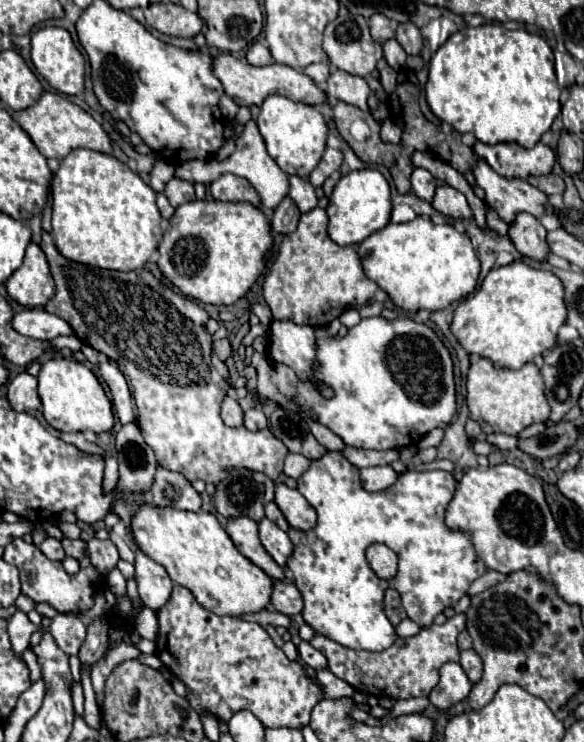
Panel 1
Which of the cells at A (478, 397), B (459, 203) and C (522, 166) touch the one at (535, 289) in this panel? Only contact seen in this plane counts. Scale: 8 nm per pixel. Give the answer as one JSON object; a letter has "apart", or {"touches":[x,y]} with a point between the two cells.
{"A":{"touches":[507,367]},"B":"apart","C":"apart"}

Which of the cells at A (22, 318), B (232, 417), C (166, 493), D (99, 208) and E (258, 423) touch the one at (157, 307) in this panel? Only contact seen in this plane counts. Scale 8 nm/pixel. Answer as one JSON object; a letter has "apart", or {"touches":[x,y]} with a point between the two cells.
{"A":{"touches":[61,319]},"B":{"touches":[221,416]},"C":{"touches":[176,471]},"D":{"touches":[94,266]},"E":{"touches":[254,430]}}

